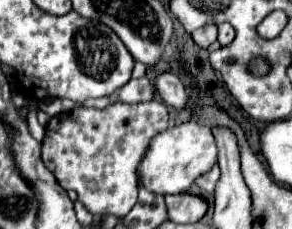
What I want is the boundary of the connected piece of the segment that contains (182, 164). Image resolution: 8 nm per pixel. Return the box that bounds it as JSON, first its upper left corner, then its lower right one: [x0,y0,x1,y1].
[137,121,217,195]

